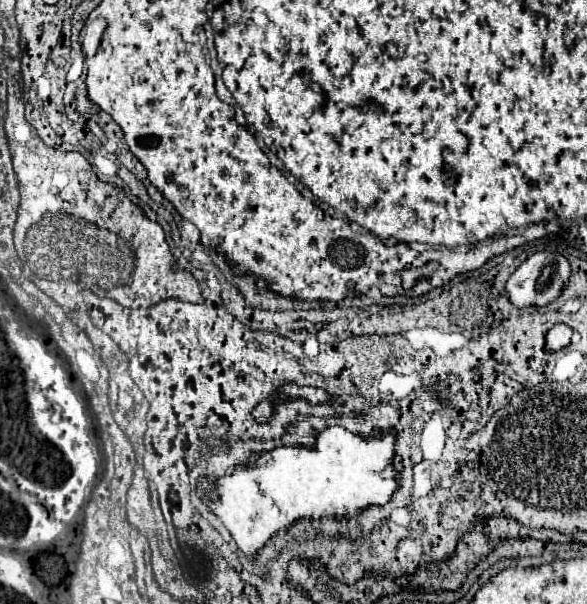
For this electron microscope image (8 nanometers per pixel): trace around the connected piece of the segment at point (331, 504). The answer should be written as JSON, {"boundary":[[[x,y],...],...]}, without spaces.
{"boundary":[[[330,426],[330,428],[324,428],[320,432],[316,432],[316,442],[312,446],[276,446],[272,450],[266,450],[266,452],[252,452],[250,460],[244,464],[244,466],[236,466],[232,474],[228,476],[220,476],[220,478],[214,478],[214,476],[200,476],[198,478],[198,496],[204,500],[204,504],[208,506],[210,512],[214,512],[222,524],[228,528],[228,532],[232,534],[236,546],[240,552],[246,554],[248,560],[256,560],[256,554],[258,550],[264,548],[264,544],[276,534],[276,532],[282,532],[282,530],[288,530],[296,520],[300,518],[306,518],[306,520],[322,520],[322,518],[332,518],[332,520],[344,520],[348,516],[360,516],[368,506],[384,506],[390,502],[392,494],[398,490],[398,474],[394,470],[392,478],[382,478],[382,470],[386,468],[392,468],[392,458],[394,458],[394,448],[396,448],[396,432],[390,430],[386,434],[382,434],[380,438],[362,438],[360,434],[354,434],[350,430],[346,430],[344,426]]]}

